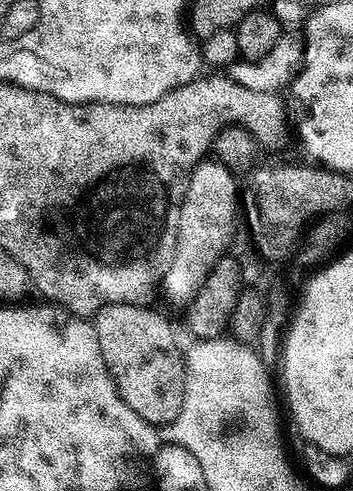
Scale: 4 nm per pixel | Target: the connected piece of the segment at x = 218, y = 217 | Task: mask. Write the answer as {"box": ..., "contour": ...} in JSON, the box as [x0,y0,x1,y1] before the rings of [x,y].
{"box":[164,158,237,306],"contour":[[[214,158],[201,159],[188,187],[182,193],[180,217],[176,220],[176,257],[164,272],[164,296],[172,304],[187,306],[198,294],[210,270],[233,247],[232,230],[236,226],[237,177],[222,167]]]}

